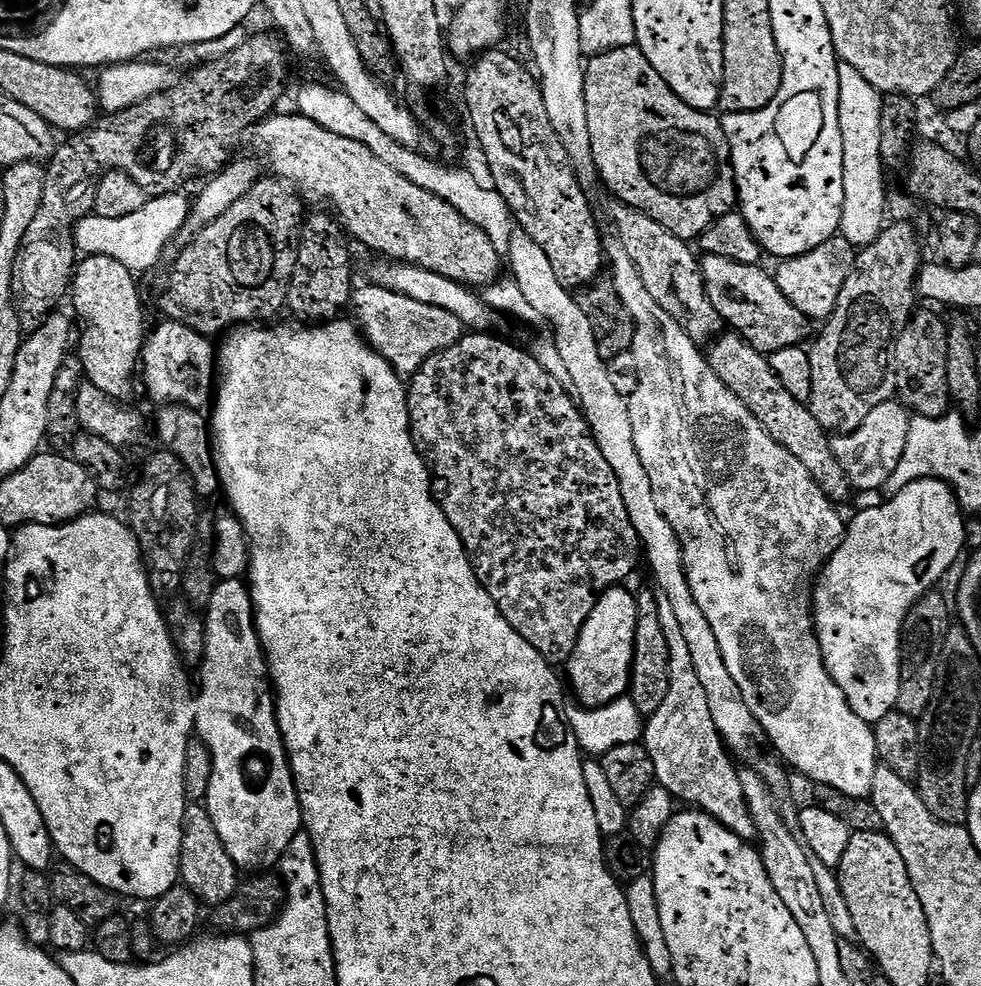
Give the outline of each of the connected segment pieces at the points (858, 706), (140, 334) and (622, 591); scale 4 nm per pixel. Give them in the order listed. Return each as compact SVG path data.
M929 478L926 480L915 480L910 482L902 490L898 490L891 498L885 499L885 504L876 504L873 508L864 508L853 520L849 519L846 524L844 540L834 550L834 554L824 564L824 568L816 577L814 591L812 593L812 607L814 609L814 619L816 622L816 637L822 650L822 658L830 678L838 682L842 694L846 694L846 702L870 725L876 725L886 714L896 711L898 702L898 686L900 685L900 657L902 655L902 633L904 630L904 619L908 617L908 611L914 607L927 592L933 591L936 584L952 567L956 564L956 559L960 556L960 551L964 548L964 516L960 513L960 504L956 501L956 496L952 493L953 485L946 480Z
M84 256L75 267L70 289L72 304L84 323L84 333L78 336L83 375L102 394L121 402L131 401L132 379L137 379L146 339L144 304L136 280L134 273L126 270L122 262L114 262L114 258Z
M627 587L607 588L598 598L590 618L578 634L574 654L566 662L570 692L577 696L586 708L601 708L618 697L625 695L632 680L632 659L634 658L634 634L642 615L641 605L627 592Z

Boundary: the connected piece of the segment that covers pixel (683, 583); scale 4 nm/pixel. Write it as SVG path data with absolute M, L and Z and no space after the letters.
M522 230L513 231L506 253L506 264L507 267L508 264L512 267L511 279L518 282L526 302L534 306L541 321L544 319L552 327L551 339L558 354L562 354L568 384L578 401L580 411L584 413L588 431L595 438L598 450L602 450L602 458L610 462L614 478L618 478L618 490L622 490L626 514L630 514L630 522L640 539L643 559L646 564L648 560L648 568L652 571L657 586L664 591L663 599L670 602L678 626L682 626L682 635L686 637L690 658L694 658L694 674L698 674L706 690L706 702L710 702L710 718L714 718L714 726L720 732L725 745L737 757L740 755L747 767L753 768L769 788L779 790L787 782L789 773L779 759L760 753L760 723L754 718L750 706L746 706L746 698L742 698L738 682L734 682L730 670L726 670L722 646L718 646L718 638L714 638L714 630L710 622L706 622L706 614L702 614L698 602L694 602L694 594L690 590L690 582L684 569L684 549L680 546L678 534L674 534L674 526L670 526L666 514L662 514L662 510L658 510L658 502L654 502L650 474L646 474L646 468L638 458L638 448L634 446L634 426L630 426L628 401L622 394L618 394L618 386L614 386L609 365L602 358L602 354L598 354L598 342L594 342L590 320L586 318L586 314L582 314L579 299L569 289L564 288L562 282L558 282L558 274L554 274L550 258L546 258L542 246L538 246L538 242L530 238L530 234Z

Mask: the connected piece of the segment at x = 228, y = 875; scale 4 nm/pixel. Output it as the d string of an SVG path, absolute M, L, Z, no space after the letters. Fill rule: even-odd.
M200 802L189 803L184 810L180 880L183 887L191 890L204 906L208 904L219 906L226 903L242 883L241 873L230 858L230 854L226 854L226 846L222 846L222 838L218 838L214 818L210 818L207 807Z

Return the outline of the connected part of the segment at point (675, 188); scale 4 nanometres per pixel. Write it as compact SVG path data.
M635 46L615 48L609 52L603 52L601 56L591 57L584 70L584 81L586 82L586 122L590 122L590 150L594 154L596 174L599 183L605 184L616 195L615 199L619 203L646 214L646 218L654 218L654 222L658 222L658 226L670 230L670 234L674 234L679 240L689 242L699 241L701 234L711 224L718 222L718 218L734 211L738 204L736 175L732 169L734 157L728 145L728 136L724 133L723 123L719 119L715 120L711 111L691 108L685 100L678 98L678 94L674 94L674 90L670 90L670 86L664 81L662 74L658 74L658 70L654 70L654 66L650 66L650 58L646 58L646 54L642 54L640 48Z

